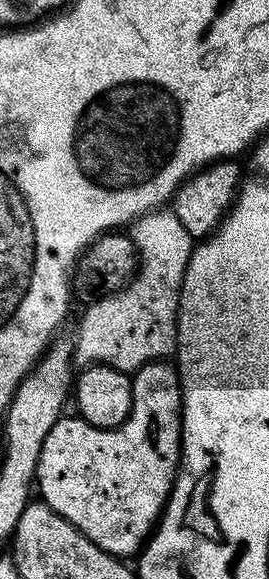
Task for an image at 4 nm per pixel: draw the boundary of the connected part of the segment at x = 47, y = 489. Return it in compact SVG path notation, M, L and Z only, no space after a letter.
M169 360L153 361L133 374L134 402L128 419L115 429L97 429L88 424L81 415L64 415L48 431L44 447L40 451L36 489L56 515L68 519L76 531L80 531L96 547L119 559L130 559L141 550L154 532L182 455L182 382L178 380L177 368Z

